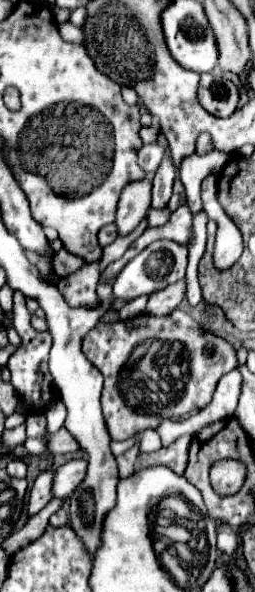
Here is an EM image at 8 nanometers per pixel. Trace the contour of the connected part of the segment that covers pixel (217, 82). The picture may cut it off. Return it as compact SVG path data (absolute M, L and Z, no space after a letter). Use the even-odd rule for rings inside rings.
M203 73L197 89L197 99L209 113L215 113L217 117L229 117L237 109L239 89L227 77Z

